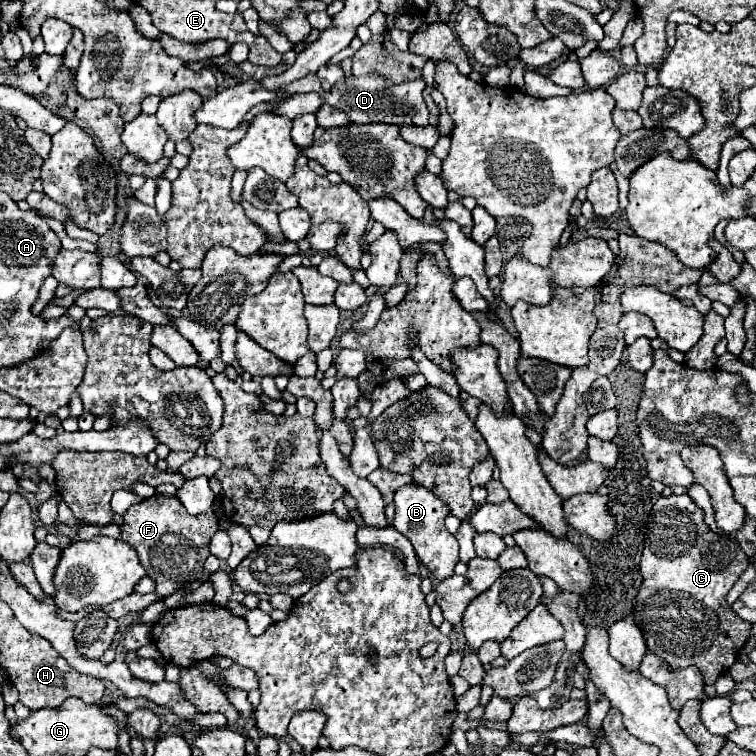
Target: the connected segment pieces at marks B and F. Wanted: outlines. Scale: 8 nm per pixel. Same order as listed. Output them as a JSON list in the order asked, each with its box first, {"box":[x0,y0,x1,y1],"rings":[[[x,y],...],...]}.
[{"box":[392,484,458,580],"rings":[[[408,484],[398,488],[394,494],[394,504],[396,504],[396,516],[392,520],[392,526],[412,542],[418,560],[438,580],[452,576],[454,574],[452,570],[458,562],[458,542],[444,526],[444,518],[448,516],[448,506],[440,498],[436,498],[430,490],[418,484]]]},{"box":[120,494,218,598],"rings":[[[156,494],[130,506],[122,514],[122,520],[124,522],[120,526],[120,540],[128,542],[138,552],[146,574],[156,582],[154,594],[158,598],[164,598],[192,582],[208,580],[204,572],[204,562],[210,556],[208,542],[218,530],[218,518],[212,510],[208,510],[206,514],[190,516],[176,496]]]}]

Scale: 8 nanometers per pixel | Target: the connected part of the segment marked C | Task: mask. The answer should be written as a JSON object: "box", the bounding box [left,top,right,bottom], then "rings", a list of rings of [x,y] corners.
{"box":[634,494,752,684],"rings":[[[688,494],[662,496],[656,500],[646,526],[644,554],[640,560],[640,572],[644,576],[642,588],[636,596],[634,620],[646,638],[648,650],[658,654],[672,670],[698,666],[706,684],[714,684],[716,678],[736,662],[738,652],[750,636],[752,624],[742,620],[726,602],[726,594],[736,584],[740,574],[748,568],[750,560],[742,552],[732,534],[714,532],[704,522],[704,512],[692,502]]]}

